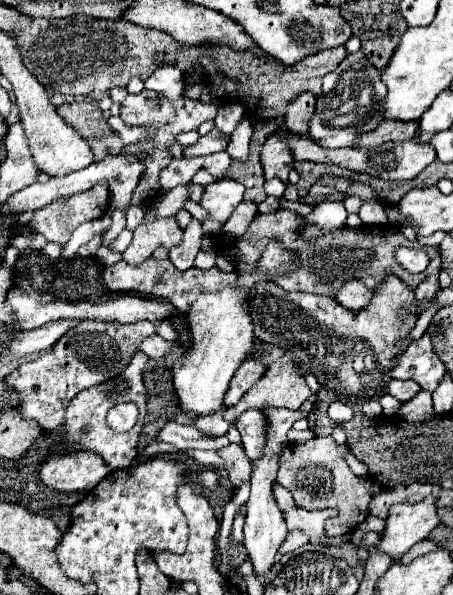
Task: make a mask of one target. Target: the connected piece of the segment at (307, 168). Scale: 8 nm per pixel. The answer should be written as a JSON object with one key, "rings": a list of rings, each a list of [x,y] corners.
{"rings":[[[295,162],[293,166],[301,180],[297,184],[299,188],[299,194],[305,196],[309,192],[309,188],[315,184],[315,180],[321,176],[321,174],[333,174],[333,176],[349,176],[349,178],[361,178],[361,174],[357,172],[349,172],[349,170],[343,170],[341,166],[335,166],[335,164],[313,164],[313,162]]]}

